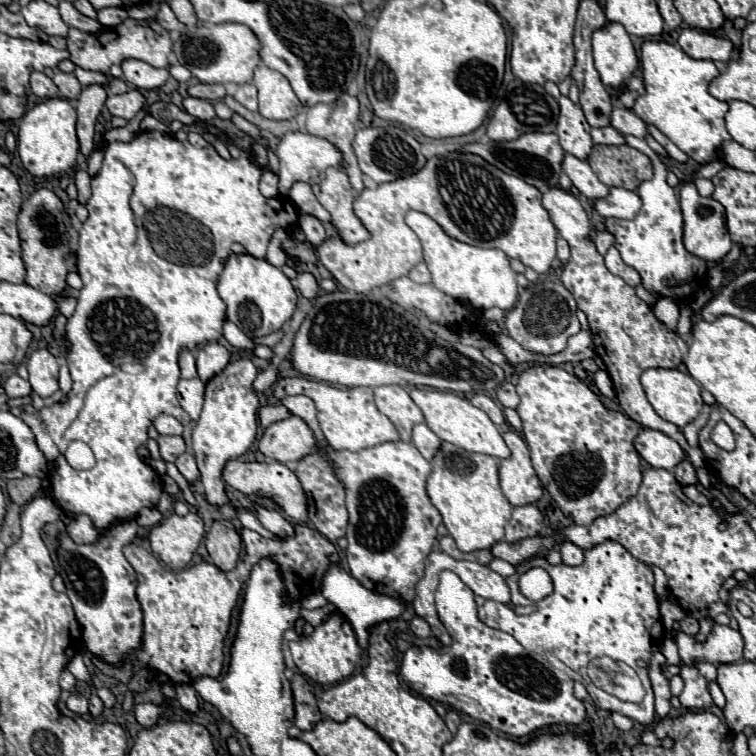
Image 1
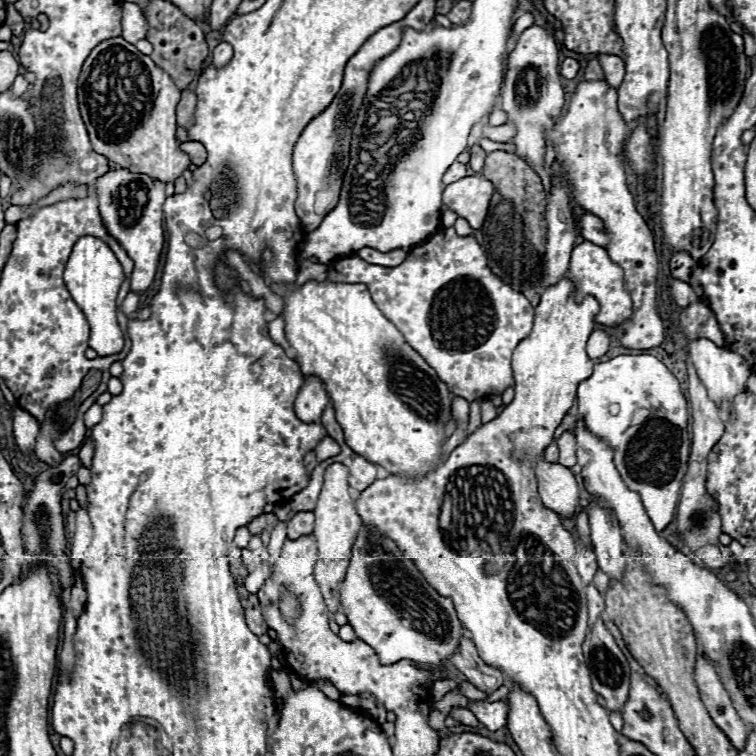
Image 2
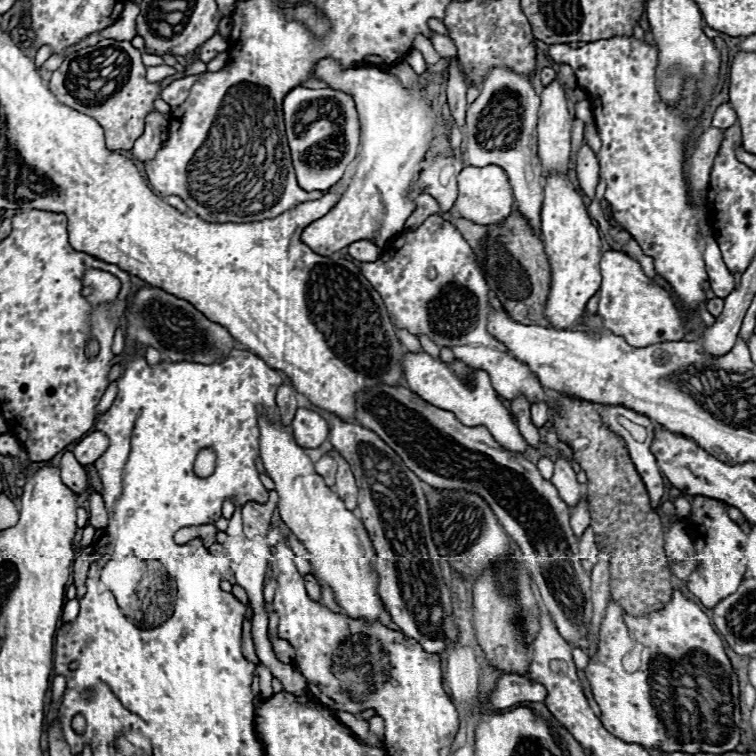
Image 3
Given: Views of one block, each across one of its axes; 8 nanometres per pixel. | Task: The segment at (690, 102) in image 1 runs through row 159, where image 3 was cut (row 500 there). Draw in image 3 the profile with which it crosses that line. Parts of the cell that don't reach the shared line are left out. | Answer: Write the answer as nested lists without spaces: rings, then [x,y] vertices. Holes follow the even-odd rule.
[[[706,496],[692,498],[692,508],[686,522],[688,522],[688,534],[694,542],[696,560],[698,560],[698,568],[688,576],[686,586],[706,608],[714,608],[722,598],[730,596],[744,580],[746,562],[742,552],[746,546],[746,534],[736,522],[728,518],[726,504]]]

